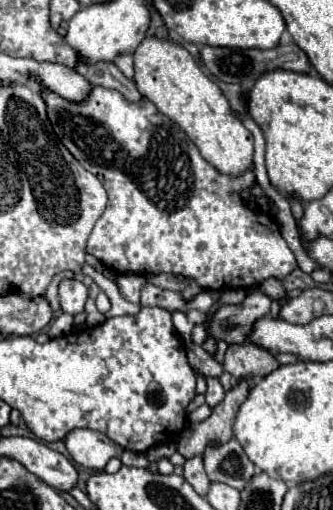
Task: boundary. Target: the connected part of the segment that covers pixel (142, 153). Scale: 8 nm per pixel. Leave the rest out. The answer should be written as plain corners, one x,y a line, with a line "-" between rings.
39,85
41,95
47,103
47,115
49,121
53,125
55,135
61,139
61,143
71,151
71,155
93,175
99,177
99,181
103,183
103,187
107,189
109,195
109,203
105,213
97,219
89,241
87,241
87,253
97,257
99,261
103,261
103,265
107,265
109,269
115,271
133,271
133,273
173,273
173,275
183,275
189,279
195,279
203,289
211,289
211,291
219,291
219,289
249,289
255,285
261,285
263,281
275,277
277,281
283,281
287,275
291,275
291,271
297,267
297,259
293,255
293,251
289,249
289,245
285,243
285,239
279,233
279,225
275,219
271,219
271,215
253,211
241,197
241,193
245,189
249,189
255,183
255,167
247,169
241,175
223,175
219,173
211,163
207,163
203,157
199,157
199,149
191,143
191,139
187,139
187,135
179,129
179,125
175,125
169,117
165,117
163,113
157,111
157,107
147,99
141,97
141,101
131,103
127,101
119,91
115,89
105,89
105,87
93,87
91,93
87,95
87,101
81,103
73,103
67,101
65,97
59,97
57,93
51,93
51,89
43,89
43,85

